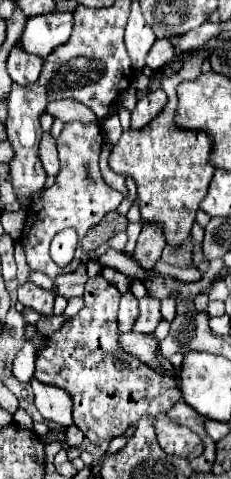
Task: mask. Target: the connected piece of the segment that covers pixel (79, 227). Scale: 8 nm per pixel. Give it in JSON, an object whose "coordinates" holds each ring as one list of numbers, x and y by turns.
{"coordinates":[[70,122,64,126,62,134,60,134,60,142,58,142,58,150,60,150,60,180,56,180,54,186,48,186,38,202,34,202,28,208,28,216,26,216,26,224,24,224,24,232,22,232,22,246,26,252,26,260,28,266,36,272,42,272,50,278,62,276,72,272,72,266,68,268,60,268,52,262,50,254,48,254,48,246,50,240,64,228,74,228,78,232,78,238,82,240,86,236,86,232,96,226,108,212,116,210,122,202,122,194,112,190,104,180,102,174,98,170,98,154,100,154,100,146,102,146,102,128,96,122,88,122,88,124,80,124,80,122]]}

